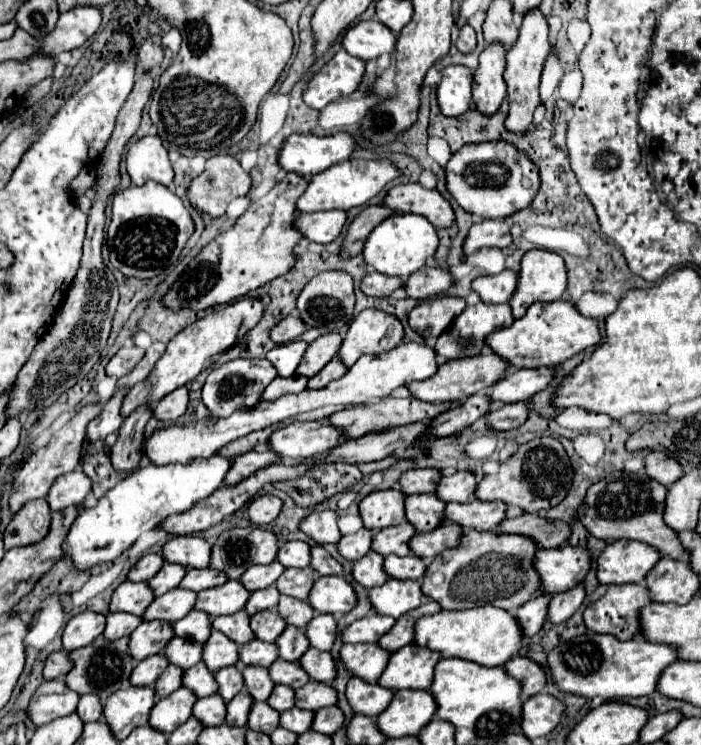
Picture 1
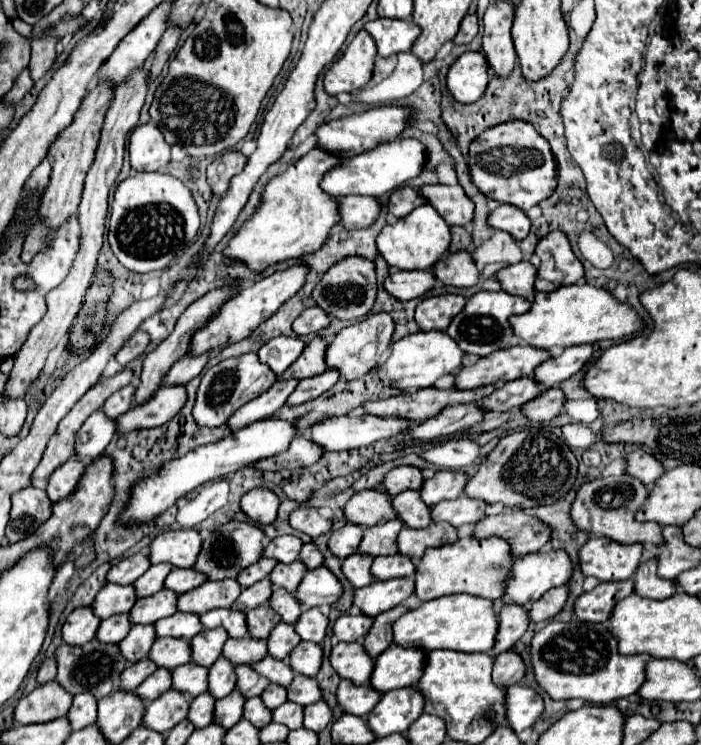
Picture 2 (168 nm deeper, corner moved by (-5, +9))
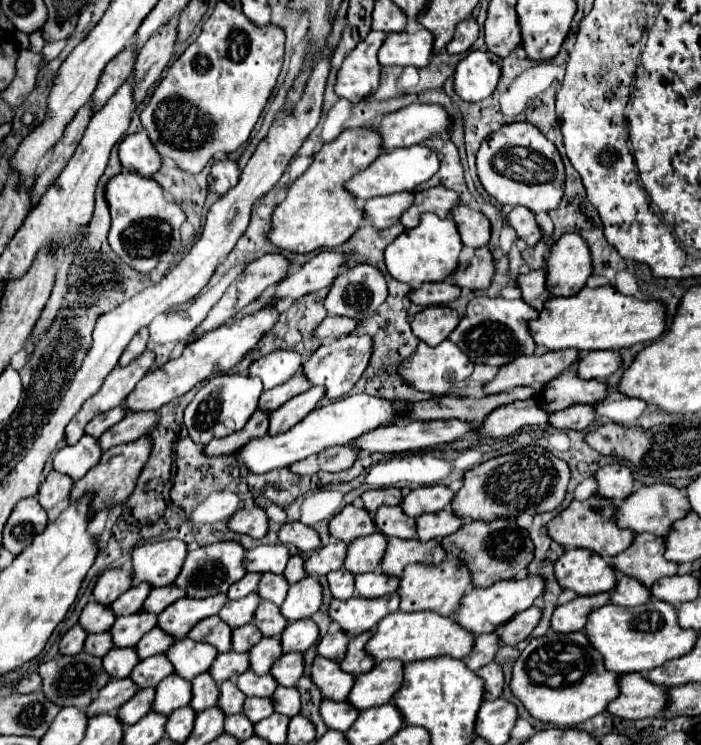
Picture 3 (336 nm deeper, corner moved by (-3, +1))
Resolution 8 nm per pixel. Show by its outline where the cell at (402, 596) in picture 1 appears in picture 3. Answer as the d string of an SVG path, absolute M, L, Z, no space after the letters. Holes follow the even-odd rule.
M398 593L380 599L364 599L364 597L352 597L348 601L334 599L330 603L330 617L338 621L346 633L358 635L374 629L386 615L398 611L398 605L400 605Z

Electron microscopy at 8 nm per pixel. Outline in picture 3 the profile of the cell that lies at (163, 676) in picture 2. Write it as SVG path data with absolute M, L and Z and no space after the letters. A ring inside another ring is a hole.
M140 689L130 701L126 701L120 709L118 709L118 719L122 719L124 725L134 725L136 721L140 721L154 705L154 689Z

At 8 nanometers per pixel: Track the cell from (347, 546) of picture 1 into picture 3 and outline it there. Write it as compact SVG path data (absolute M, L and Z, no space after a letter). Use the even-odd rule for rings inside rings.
M332 539L326 547L312 553L310 559L306 559L306 573L308 575L328 575L330 571L338 571L344 565L348 545L344 541Z

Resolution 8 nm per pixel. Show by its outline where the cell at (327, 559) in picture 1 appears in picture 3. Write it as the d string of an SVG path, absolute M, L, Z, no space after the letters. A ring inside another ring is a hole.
M294 555L294 557L290 557L290 561L288 561L288 567L286 567L286 571L284 571L284 577L288 579L288 583L296 583L296 581L300 581L300 579L304 579L304 577L306 577L304 559L302 559L300 555Z

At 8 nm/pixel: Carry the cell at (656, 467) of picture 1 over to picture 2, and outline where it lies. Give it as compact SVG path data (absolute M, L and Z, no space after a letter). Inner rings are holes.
M636 449L626 455L626 473L652 487L652 483L664 473L664 467L652 455Z

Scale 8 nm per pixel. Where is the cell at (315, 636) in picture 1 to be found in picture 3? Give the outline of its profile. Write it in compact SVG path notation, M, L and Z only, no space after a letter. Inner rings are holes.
M312 619L294 621L284 631L284 637L280 635L280 639L282 639L284 653L290 653L290 651L304 653L318 641L318 625Z

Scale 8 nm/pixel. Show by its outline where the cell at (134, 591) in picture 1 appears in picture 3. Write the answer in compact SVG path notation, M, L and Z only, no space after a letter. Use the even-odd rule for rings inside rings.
M90 601L82 609L82 615L80 615L80 623L82 623L82 627L86 627L88 633L110 631L114 621L116 621L116 615L110 609L110 605L100 605L96 601Z

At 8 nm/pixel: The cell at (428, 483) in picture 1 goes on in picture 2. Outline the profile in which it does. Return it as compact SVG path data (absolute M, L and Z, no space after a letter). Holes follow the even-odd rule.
M408 465L394 467L390 473L386 473L386 477L382 479L380 485L390 497L394 497L402 491L408 491L408 489L416 491L422 487L422 473L420 473L420 469L408 467Z

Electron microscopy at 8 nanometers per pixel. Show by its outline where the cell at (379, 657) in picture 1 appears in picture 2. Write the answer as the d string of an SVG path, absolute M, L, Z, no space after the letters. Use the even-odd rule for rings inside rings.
M336 643L330 653L330 665L340 679L348 679L354 685L368 685L374 669L374 661L360 643Z

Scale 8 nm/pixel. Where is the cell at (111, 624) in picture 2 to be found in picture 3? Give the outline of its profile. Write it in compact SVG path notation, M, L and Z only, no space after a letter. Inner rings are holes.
M106 631L106 633L92 633L92 635L88 635L84 651L90 653L90 655L96 655L96 657L104 657L112 647L114 647L112 637Z

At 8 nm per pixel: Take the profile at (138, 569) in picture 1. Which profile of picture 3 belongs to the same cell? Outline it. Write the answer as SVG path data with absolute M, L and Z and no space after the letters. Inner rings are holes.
M108 569L104 571L94 587L94 599L102 605L114 603L122 593L126 593L134 585L132 571L126 569Z

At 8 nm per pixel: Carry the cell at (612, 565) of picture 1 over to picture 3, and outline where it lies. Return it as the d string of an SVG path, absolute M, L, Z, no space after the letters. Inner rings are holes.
M570 549L562 555L562 559L556 561L556 577L558 583L564 589L572 589L578 595L596 595L602 591L612 591L614 585L618 583L616 579L616 569L606 563L598 553L590 551L590 549Z

